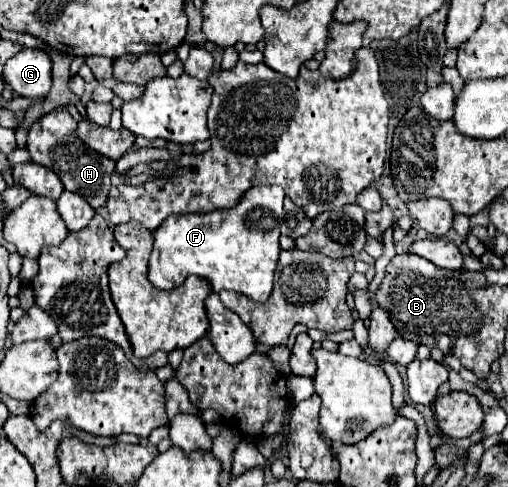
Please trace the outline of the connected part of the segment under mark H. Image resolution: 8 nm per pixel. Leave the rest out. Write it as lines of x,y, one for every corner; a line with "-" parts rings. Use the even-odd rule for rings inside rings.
59,106
53,112
41,116
41,120
37,120
29,128
27,148
31,152
33,162
57,172
65,190
77,192
91,204
93,210
99,210
107,204
107,196
109,196
109,188
111,188
111,174
115,172
115,162
107,156
87,150
87,146
83,148
75,130
77,130
75,118
67,112
65,106
-
67,140
75,140
75,142
67,142

